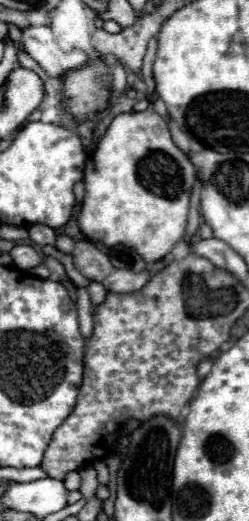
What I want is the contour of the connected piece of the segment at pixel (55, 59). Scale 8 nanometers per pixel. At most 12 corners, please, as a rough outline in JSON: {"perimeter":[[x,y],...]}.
{"perimeter":[[48,26],[22,32],[26,52],[52,80],[90,62],[62,52]]}

